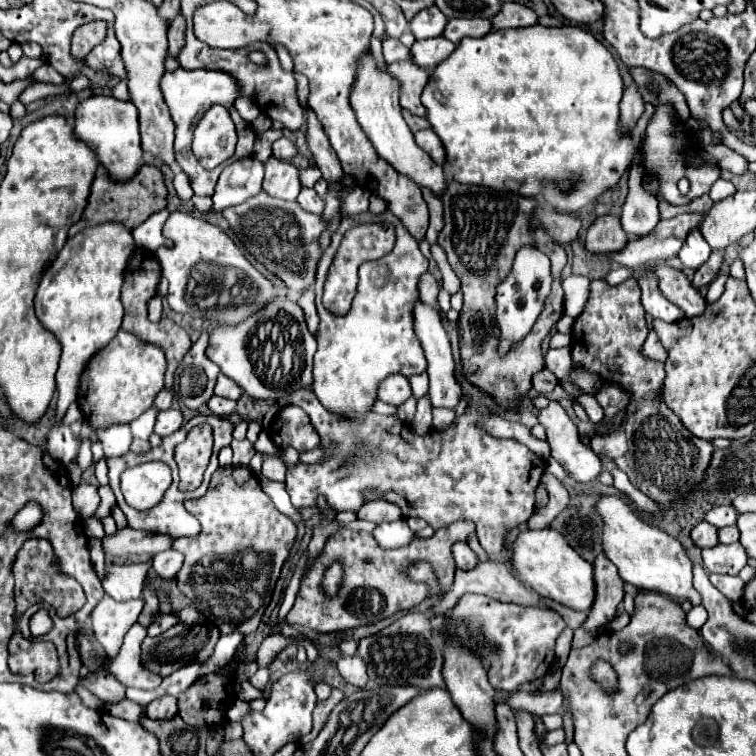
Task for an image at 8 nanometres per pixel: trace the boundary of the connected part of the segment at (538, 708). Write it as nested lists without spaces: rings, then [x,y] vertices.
[[[549,691],[549,693],[541,693],[541,695],[531,695],[531,693],[509,693],[509,705],[513,705],[513,709],[523,707],[529,709],[533,715],[547,715],[547,713],[559,713],[563,703],[561,691]]]

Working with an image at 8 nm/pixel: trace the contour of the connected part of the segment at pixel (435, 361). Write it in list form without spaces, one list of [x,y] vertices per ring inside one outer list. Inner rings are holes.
[[[417,303],[417,309],[415,309],[415,333],[421,341],[421,347],[425,351],[425,357],[427,357],[427,373],[429,373],[429,397],[433,401],[433,407],[447,407],[447,409],[455,409],[461,401],[461,385],[457,383],[455,379],[455,361],[453,361],[453,355],[451,355],[451,345],[449,345],[449,337],[441,325],[441,319],[439,315],[425,303]]]

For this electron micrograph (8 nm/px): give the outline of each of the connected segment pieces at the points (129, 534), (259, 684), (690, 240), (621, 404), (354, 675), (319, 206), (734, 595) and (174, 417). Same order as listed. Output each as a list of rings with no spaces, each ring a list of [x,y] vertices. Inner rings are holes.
[[[125,527],[119,533],[115,533],[113,537],[105,537],[103,549],[105,549],[105,553],[111,553],[111,555],[117,555],[117,557],[125,557],[125,555],[131,555],[131,553],[155,555],[155,553],[161,553],[165,549],[171,549],[173,541],[175,539],[169,537],[169,535],[135,531],[135,529]]]
[[[259,669],[249,681],[251,681],[253,687],[257,687],[257,689],[265,689],[265,687],[269,685],[269,681],[271,681],[271,673],[269,673],[269,669]]]
[[[693,229],[693,233],[689,233],[685,245],[679,251],[679,261],[689,267],[689,269],[699,269],[711,255],[711,247],[705,241],[705,237]]]
[[[603,385],[595,397],[605,411],[605,421],[611,419],[613,415],[621,413],[625,409],[625,405],[629,403],[629,393],[621,391],[621,387],[617,387],[617,385]]]
[[[358,655],[340,658],[336,666],[339,674],[349,684],[358,688],[367,685],[367,664]],[[343,665],[345,665],[345,667],[343,667]]]
[[[307,187],[301,189],[301,193],[299,193],[299,197],[297,197],[297,203],[299,203],[305,211],[309,211],[309,213],[313,213],[313,215],[321,215],[321,213],[323,213],[323,207],[325,207],[325,201],[315,193],[315,189],[307,189]]]
[[[711,573],[711,575],[709,575],[709,581],[711,581],[725,597],[729,597],[729,601],[739,601],[739,599],[741,599],[741,589],[745,587],[745,583],[743,583],[739,577]]]
[[[167,409],[157,415],[155,433],[161,437],[167,437],[167,435],[175,433],[181,425],[183,425],[183,413],[179,409]]]

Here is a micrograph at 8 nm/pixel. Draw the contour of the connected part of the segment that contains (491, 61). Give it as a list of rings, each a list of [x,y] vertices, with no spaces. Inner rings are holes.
[[[533,25],[533,27],[521,27],[521,29],[501,29],[501,31],[491,31],[491,33],[487,33],[485,37],[479,37],[479,39],[465,37],[465,41],[461,41],[461,43],[457,45],[453,57],[449,57],[449,61],[443,61],[441,65],[437,65],[437,69],[431,73],[429,83],[427,83],[427,87],[423,89],[423,95],[421,95],[423,105],[427,107],[427,119],[429,119],[431,127],[433,127],[433,131],[439,133],[439,137],[441,137],[441,141],[443,141],[443,145],[445,145],[445,151],[447,151],[447,159],[449,159],[449,163],[455,163],[455,161],[457,161],[455,181],[459,181],[459,183],[471,183],[471,185],[485,185],[485,187],[491,187],[491,189],[505,189],[505,181],[507,181],[507,187],[515,187],[517,193],[523,195],[523,197],[537,197],[539,193],[543,193],[541,183],[547,181],[547,183],[549,183],[549,185],[547,185],[547,197],[549,197],[549,191],[551,191],[551,193],[557,193],[557,191],[559,191],[561,195],[555,199],[555,203],[557,203],[557,201],[563,203],[563,209],[557,209],[557,211],[563,211],[563,213],[577,213],[577,211],[581,211],[585,205],[593,203],[601,193],[605,193],[607,189],[615,187],[615,185],[619,183],[619,179],[625,175],[625,171],[633,165],[635,145],[627,145],[627,143],[625,143],[625,137],[621,137],[621,125],[619,125],[619,101],[621,101],[621,97],[623,97],[623,81],[621,81],[621,75],[619,75],[619,65],[617,65],[617,61],[613,59],[611,51],[609,51],[603,43],[599,43],[591,31],[587,31],[587,29],[583,29],[583,27],[577,27],[577,25],[565,25],[565,27],[543,27],[543,25]],[[435,91],[441,91],[441,93],[447,97],[449,103],[447,103],[447,105],[439,103],[439,101],[435,99]],[[565,179],[571,181],[571,183],[565,185],[565,183],[563,183]]]

